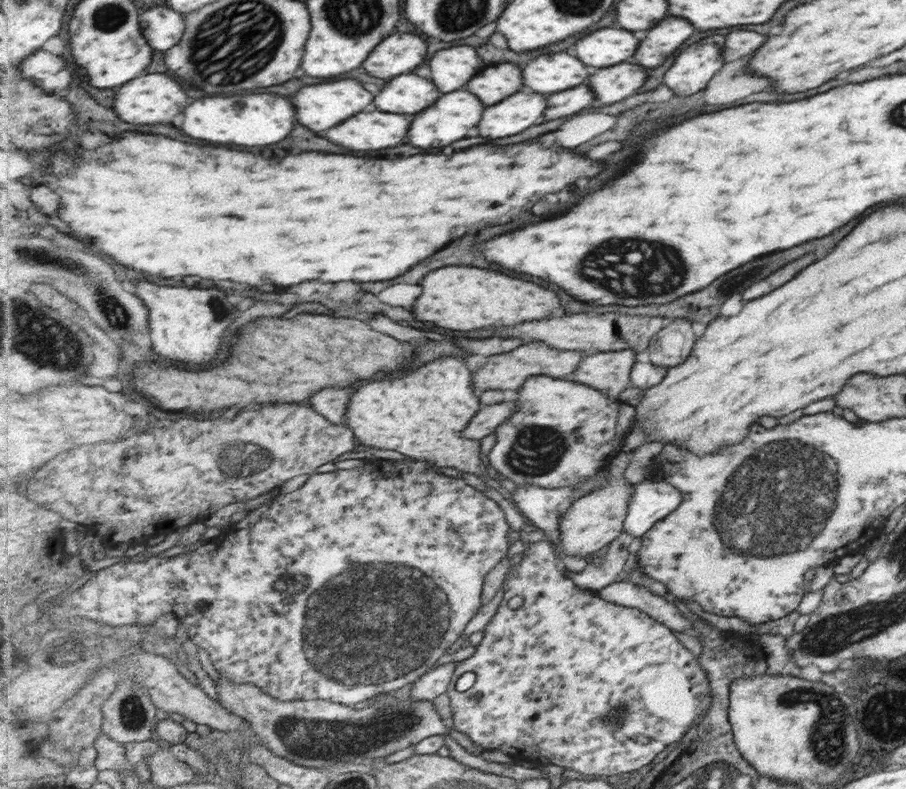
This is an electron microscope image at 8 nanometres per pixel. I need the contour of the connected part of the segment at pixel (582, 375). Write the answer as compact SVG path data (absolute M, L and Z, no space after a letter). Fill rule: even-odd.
M631 349L588 353L581 366L567 378L595 387L615 398L627 388L629 380L632 380L631 373L637 362L636 353Z

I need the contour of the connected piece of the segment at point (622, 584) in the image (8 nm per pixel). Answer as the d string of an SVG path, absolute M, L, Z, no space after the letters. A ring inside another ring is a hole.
M629 580L614 582L607 588L600 589L599 597L621 606L635 607L665 623L671 630L691 635L698 640L698 631L689 619L678 613L677 609L668 603L664 597L653 594L651 590L633 584Z

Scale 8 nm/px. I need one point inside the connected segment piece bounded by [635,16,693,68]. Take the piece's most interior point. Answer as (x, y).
(663, 40)

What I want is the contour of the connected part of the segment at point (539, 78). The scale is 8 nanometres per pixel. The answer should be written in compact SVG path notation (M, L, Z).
M567 52L539 56L537 60L529 62L523 72L525 86L541 94L563 92L583 84L589 78L587 66Z

